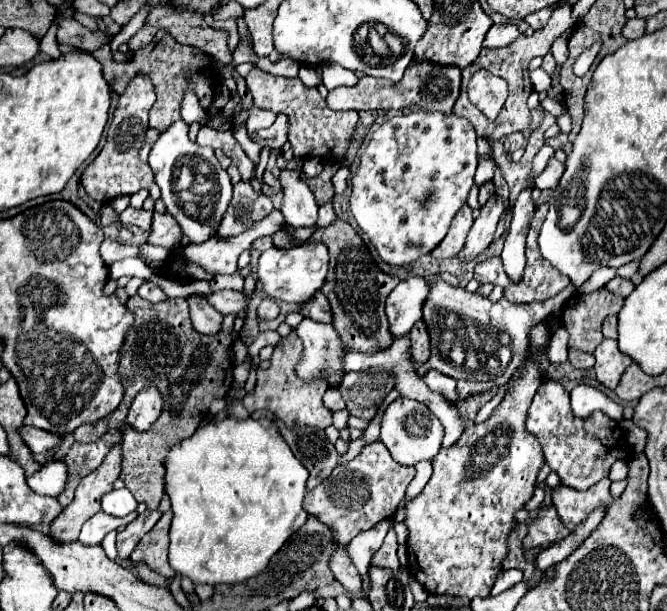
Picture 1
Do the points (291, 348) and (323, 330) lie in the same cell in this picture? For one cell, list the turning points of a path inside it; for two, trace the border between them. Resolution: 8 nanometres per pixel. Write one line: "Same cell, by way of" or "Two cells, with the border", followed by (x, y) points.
Two cells, with the border (294, 330), (304, 346), (301, 361), (296, 367), (297, 374), (305, 382), (324, 378), (325, 382), (328, 382), (330, 389)

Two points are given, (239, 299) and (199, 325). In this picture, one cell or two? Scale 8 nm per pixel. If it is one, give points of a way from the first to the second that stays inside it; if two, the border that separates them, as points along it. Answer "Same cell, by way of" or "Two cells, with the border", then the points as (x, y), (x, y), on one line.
Two cells, with the border (207, 297), (208, 301), (212, 304), (212, 307), (214, 307), (216, 311), (219, 311), (223, 316)

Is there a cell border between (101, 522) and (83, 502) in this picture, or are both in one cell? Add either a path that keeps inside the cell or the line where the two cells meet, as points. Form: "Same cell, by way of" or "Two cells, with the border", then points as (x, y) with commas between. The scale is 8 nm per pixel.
Two cells, with the border (78, 540), (84, 523), (101, 510)

